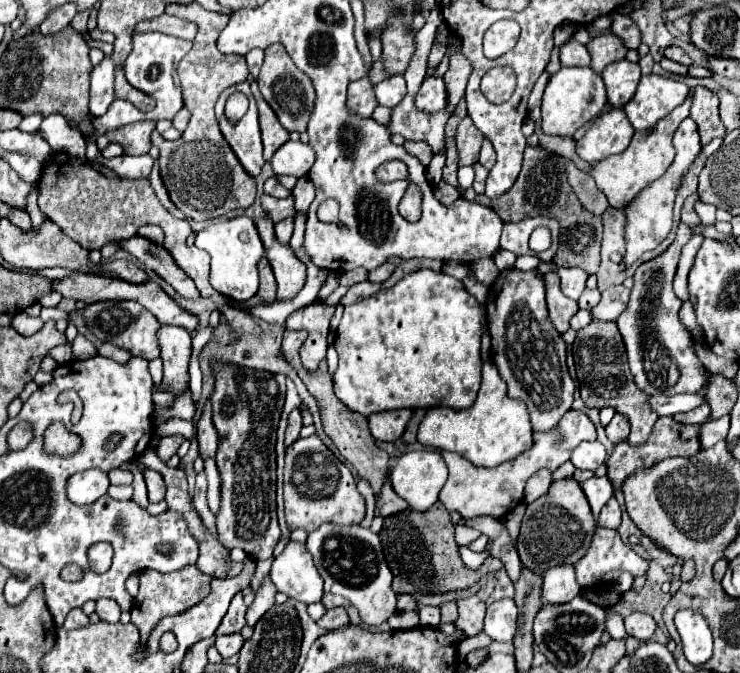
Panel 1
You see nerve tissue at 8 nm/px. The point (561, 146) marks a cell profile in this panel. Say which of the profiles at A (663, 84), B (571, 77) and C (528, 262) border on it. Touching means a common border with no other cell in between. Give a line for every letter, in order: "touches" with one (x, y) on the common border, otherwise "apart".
A: apart
B: touches (553, 135)
C: apart

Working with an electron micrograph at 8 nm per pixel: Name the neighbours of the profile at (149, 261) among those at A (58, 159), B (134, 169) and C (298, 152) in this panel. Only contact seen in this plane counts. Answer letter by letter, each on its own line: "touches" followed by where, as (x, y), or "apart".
A: touches (181, 269)
B: apart
C: apart

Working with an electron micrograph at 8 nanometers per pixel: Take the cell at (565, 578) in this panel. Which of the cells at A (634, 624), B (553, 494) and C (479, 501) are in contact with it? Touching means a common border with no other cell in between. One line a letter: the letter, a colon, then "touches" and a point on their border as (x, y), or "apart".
A: apart
B: touches (557, 565)
C: apart

